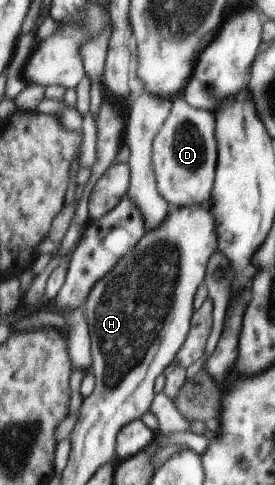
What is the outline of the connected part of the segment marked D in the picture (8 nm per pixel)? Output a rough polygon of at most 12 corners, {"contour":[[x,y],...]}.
{"contour":[[182,96],[154,139],[159,193],[205,203],[215,185],[217,118]]}

